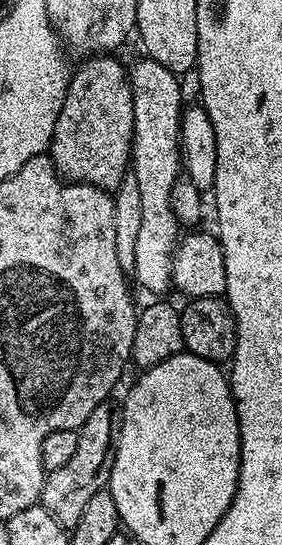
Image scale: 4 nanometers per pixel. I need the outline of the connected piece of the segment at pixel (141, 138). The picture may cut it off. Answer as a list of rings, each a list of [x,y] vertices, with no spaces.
[[[138,59],[133,60],[130,69],[136,73],[136,85],[140,89],[132,89],[134,99],[134,132],[132,133],[132,160],[130,172],[136,177],[138,183],[138,195],[142,195],[142,227],[138,230],[138,240],[134,243],[134,281],[137,286],[156,293],[152,295],[164,295],[167,289],[173,288],[172,283],[172,253],[182,236],[182,224],[175,217],[171,207],[171,189],[177,180],[182,177],[182,154],[180,144],[181,114],[186,108],[186,101],[180,94],[181,78],[177,74],[164,73],[166,67],[160,69],[162,63],[154,65],[142,65]]]

